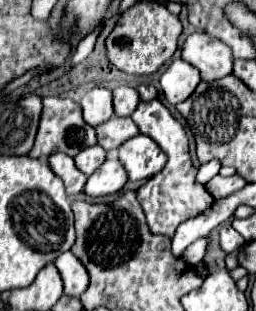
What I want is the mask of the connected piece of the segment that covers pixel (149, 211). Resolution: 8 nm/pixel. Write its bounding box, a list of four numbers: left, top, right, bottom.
[131,98,213,236]

